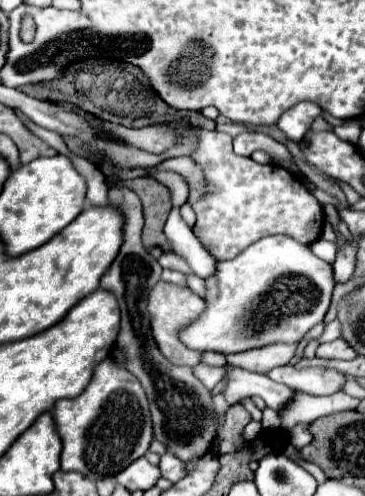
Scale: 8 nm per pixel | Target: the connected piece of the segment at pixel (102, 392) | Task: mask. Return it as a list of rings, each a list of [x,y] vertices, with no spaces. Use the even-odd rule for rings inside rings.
[[[106,359],[94,369],[90,385],[76,399],[60,399],[54,405],[54,421],[64,443],[62,471],[78,471],[96,479],[108,479],[142,457],[152,441],[152,419],[140,381],[116,361]]]

